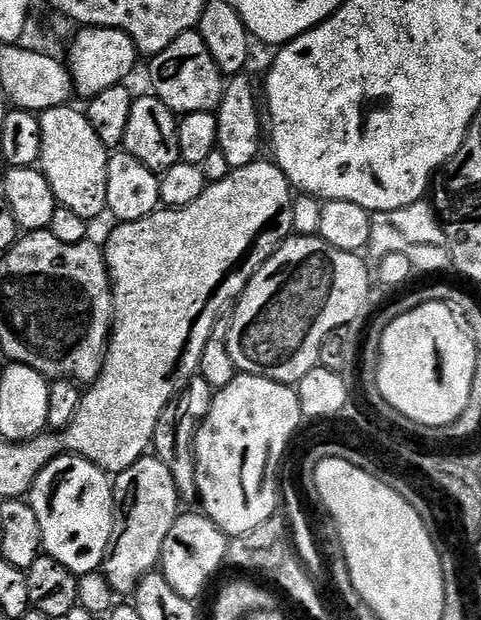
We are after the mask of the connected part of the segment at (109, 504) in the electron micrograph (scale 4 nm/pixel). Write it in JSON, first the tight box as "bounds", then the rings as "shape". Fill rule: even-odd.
{"bounds":[27,452,115,576],"shape":[[[66,452],[59,458],[52,458],[47,468],[39,472],[33,489],[27,495],[27,501],[33,507],[35,517],[39,519],[41,544],[48,557],[59,560],[63,568],[78,576],[92,574],[102,569],[105,554],[109,551],[109,544],[113,540],[115,521],[113,482],[110,475],[88,462],[86,458]]]}

